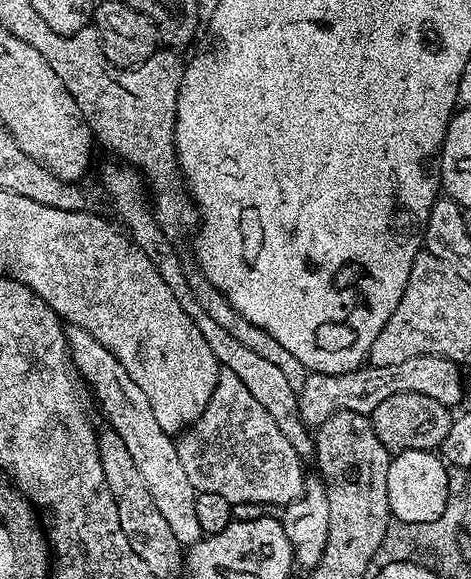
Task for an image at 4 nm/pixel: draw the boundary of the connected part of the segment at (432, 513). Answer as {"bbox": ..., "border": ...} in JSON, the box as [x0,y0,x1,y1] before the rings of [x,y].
{"bbox":[388,451,451,525],"border":[[[434,451],[397,452],[388,465],[388,505],[391,516],[411,525],[435,522],[448,505],[451,480],[447,464]]]}

